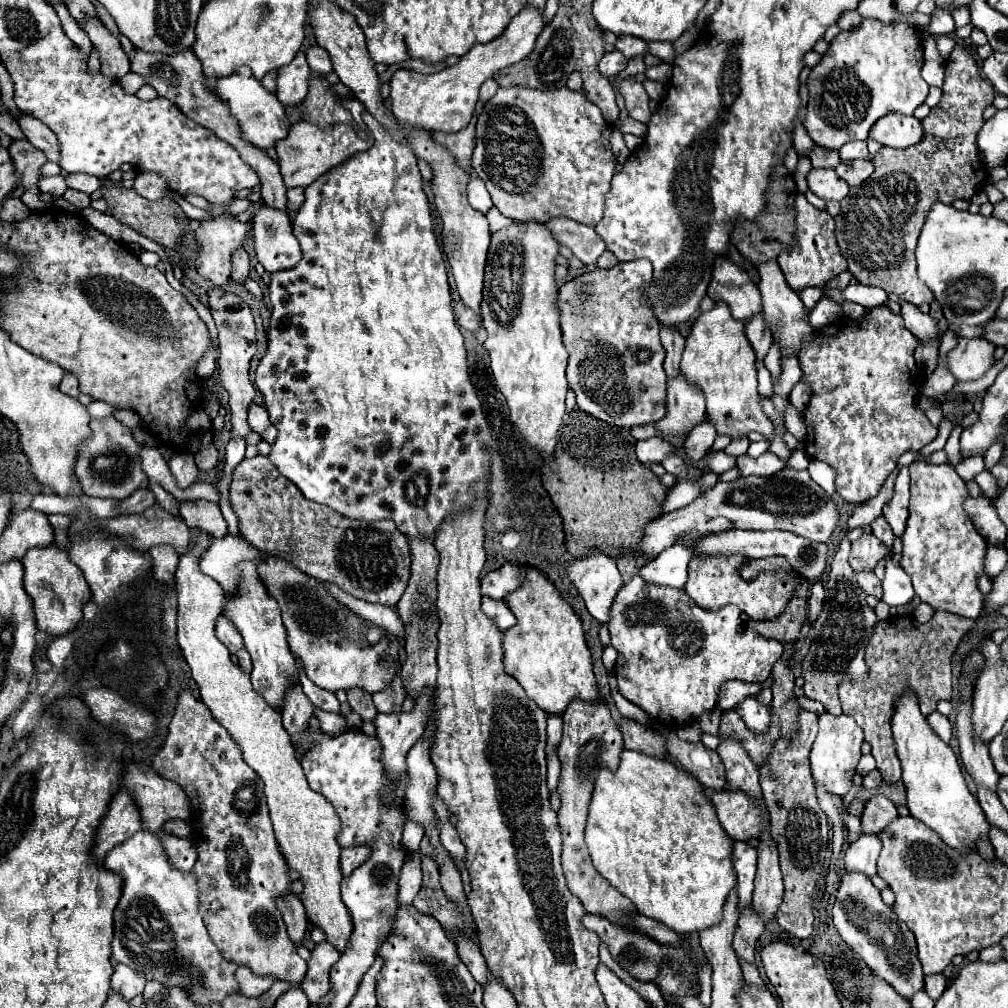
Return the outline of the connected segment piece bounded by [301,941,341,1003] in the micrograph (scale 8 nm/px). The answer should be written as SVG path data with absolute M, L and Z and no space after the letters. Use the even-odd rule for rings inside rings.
M325 941L315 945L315 949L311 951L307 977L301 985L301 989L305 991L305 995L309 997L311 1003L319 1003L319 999L323 995L327 995L327 991L329 991L329 973L331 973L331 967L339 961L339 957L341 955L335 951L335 947L325 943Z

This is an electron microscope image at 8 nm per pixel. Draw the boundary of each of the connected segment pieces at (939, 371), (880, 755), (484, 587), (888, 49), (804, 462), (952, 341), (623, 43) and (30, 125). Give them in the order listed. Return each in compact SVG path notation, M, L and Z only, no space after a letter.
M943 363L937 365L937 369L927 377L927 383L923 385L923 395L937 399L941 393L949 393L955 385L955 379L947 373Z
M937 611L931 621L919 623L913 615L899 615L887 621L879 621L873 629L865 651L865 663L869 667L867 677L863 679L845 679L839 685L839 699L843 705L843 713L855 717L857 725L865 733L865 741L873 747L871 755L877 761L877 769L883 775L883 781L899 781L901 765L895 753L891 719L897 699L901 691L913 689L923 715L929 715L937 709L941 699L951 699L951 661L953 661L953 645L961 641L961 637L973 627L975 621L961 619L947 611Z
M505 563L503 567L489 571L481 579L481 595L491 599L503 599L507 593L517 589L523 579L523 569L515 563Z
M863 19L859 27L841 31L829 45L829 51L821 57L821 63L813 67L807 89L809 89L809 103L805 113L805 129L809 137L819 147L827 149L841 149L845 143L855 139L867 139L869 129L875 125L877 119L889 113L905 113L913 115L913 111L925 103L929 93L927 81L921 77L923 69L923 35L921 29L907 21L891 21L883 23L879 19Z
M796 450L792 452L791 459L787 461L787 465L793 467L793 469L807 469L809 461L810 459L804 450Z
M947 329L947 333L943 333L943 339L941 339L941 347L939 347L939 359L945 357L947 351L951 351L959 341L959 335L953 331L953 329Z
M619 37L615 49L619 49L627 59L635 55L643 55L647 49L647 43L641 41L639 37Z
M23 113L17 121L19 121L19 125L21 125L25 137L27 137L37 149L41 149L41 151L47 155L49 161L59 163L59 159L61 159L61 149L59 149L59 145L57 145L57 137L51 133L51 129L49 129L45 123L37 121L35 117L31 117L31 115L27 115L27 113Z

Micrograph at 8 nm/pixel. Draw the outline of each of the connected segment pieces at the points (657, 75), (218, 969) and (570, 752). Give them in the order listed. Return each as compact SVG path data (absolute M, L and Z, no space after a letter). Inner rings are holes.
M659 65L659 67L647 67L647 71L645 71L645 75L649 77L649 79L655 79L655 81L661 81L661 83L665 83L671 75L667 75L665 73L665 69L671 69L671 65Z
M137 831L129 841L111 849L103 867L123 877L121 899L115 907L115 935L111 941L113 957L163 985L181 985L189 991L197 1005L221 1003L229 993L237 991L233 973L235 963L223 959L213 945L205 923L199 915L199 889L193 873L173 869L167 855L147 831Z
M597 695L595 701L581 701L573 699L563 713L563 739L557 749L559 761L561 761L561 777L557 791L561 795L561 809L559 809L559 825L561 825L561 835L563 835L563 853L561 853L561 865L563 873L567 877L569 891L577 895L585 907L587 913L601 915L603 913L627 913L631 905L617 905L621 901L615 901L623 897L617 889L605 881L605 877L593 867L587 845L583 841L583 829L587 821L587 807L593 791L595 777L601 767L609 767L615 771L619 767L619 755L623 751L623 737L619 727L615 725L607 703Z

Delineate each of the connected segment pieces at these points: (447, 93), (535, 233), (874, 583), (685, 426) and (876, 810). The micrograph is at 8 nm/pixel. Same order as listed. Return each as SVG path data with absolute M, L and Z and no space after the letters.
M525 7L511 19L503 35L489 43L473 45L471 51L465 53L457 65L445 67L443 71L433 75L421 75L407 69L397 71L391 77L391 105L397 121L403 123L407 129L423 129L427 133L457 133L465 129L473 117L483 81L493 77L499 69L523 61L533 51L543 27L543 9Z
M517 221L503 231L491 235L487 267L485 267L485 287L481 301L483 327L487 331L485 349L491 359L491 373L499 391L505 395L509 405L511 421L519 427L521 435L535 447L545 453L553 453L557 445L557 431L563 425L565 415L565 367L567 367L567 349L561 337L559 309L557 309L557 279L555 279L555 257L559 255L559 243L551 235L545 223L539 221Z
M873 571L869 573L855 573L855 579L857 583L861 585L861 589L867 593L867 595L873 595L877 599L881 599L881 581L877 579L877 575Z
M683 373L667 379L667 417L663 417L655 427L661 433L686 437L705 419L705 395L701 389L687 381Z
M883 795L871 797L865 803L865 809L861 815L861 835L877 833L877 831L885 829L889 825L889 821L893 821L895 817L897 817L897 809L887 797L883 797Z

